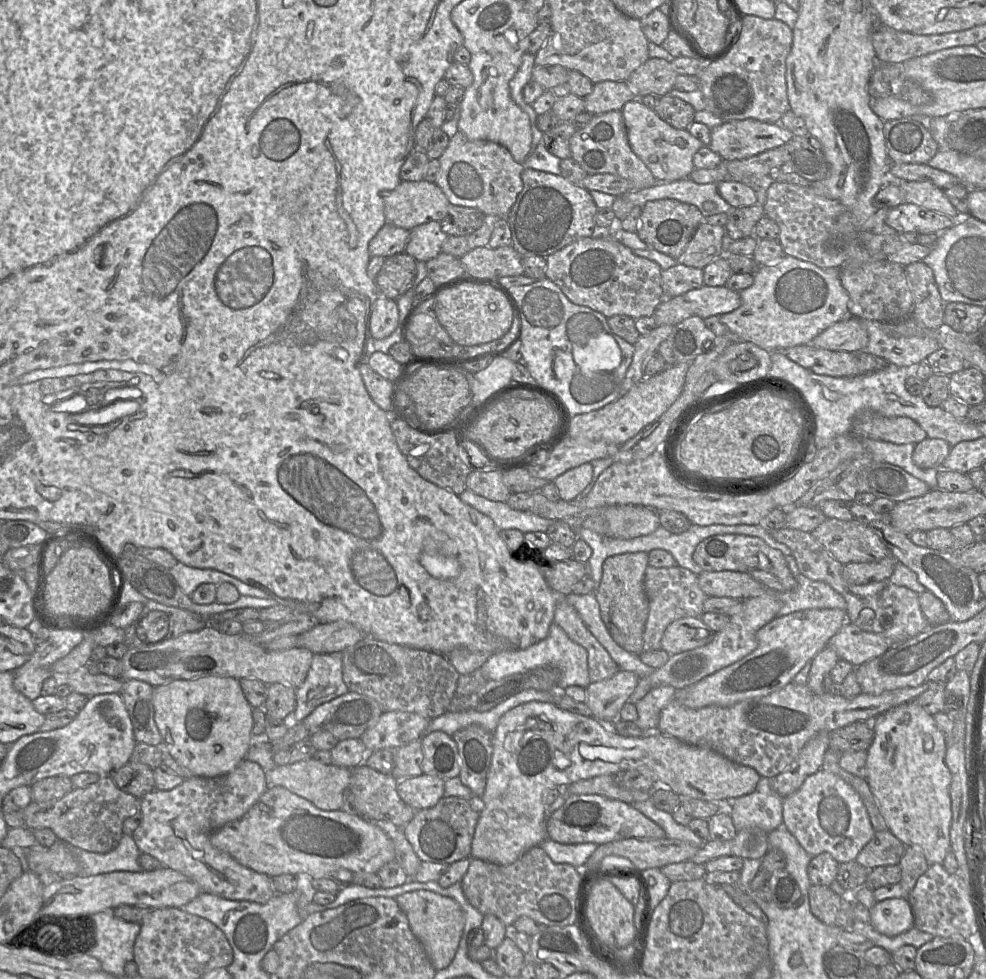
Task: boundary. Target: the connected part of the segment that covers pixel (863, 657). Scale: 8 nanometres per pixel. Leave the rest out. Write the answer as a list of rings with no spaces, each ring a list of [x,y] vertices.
[[[847,622],[829,641],[829,646],[841,660],[858,667],[885,653],[895,640],[880,634],[867,632]]]

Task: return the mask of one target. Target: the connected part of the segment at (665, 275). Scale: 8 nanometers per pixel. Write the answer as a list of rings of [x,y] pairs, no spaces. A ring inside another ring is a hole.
[[[681,263],[662,271],[662,288],[665,297],[684,295],[704,285],[703,269]]]

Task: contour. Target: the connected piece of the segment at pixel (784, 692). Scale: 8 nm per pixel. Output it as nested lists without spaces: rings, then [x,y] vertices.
[[[926,680],[917,687],[885,691],[880,695],[860,694],[846,699],[830,692],[815,694],[807,684],[791,682],[767,696],[746,699],[729,707],[691,709],[673,699],[661,711],[657,730],[685,743],[710,748],[735,763],[755,769],[762,777],[772,778],[784,772],[818,732],[831,732],[857,721],[869,722],[915,700],[927,688]]]

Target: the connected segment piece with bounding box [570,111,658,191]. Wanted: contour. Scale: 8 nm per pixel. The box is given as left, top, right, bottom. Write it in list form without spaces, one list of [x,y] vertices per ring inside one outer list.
[[[609,111],[594,115],[583,128],[577,129],[570,139],[571,157],[587,174],[609,173],[620,176],[630,183],[630,191],[638,191],[658,184],[649,168],[630,147],[621,111]]]

